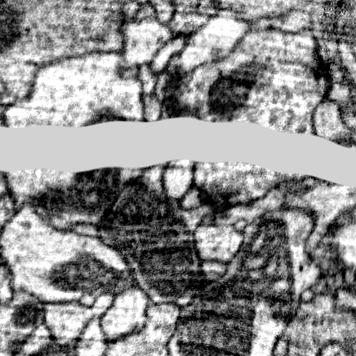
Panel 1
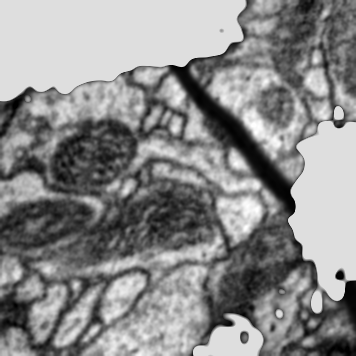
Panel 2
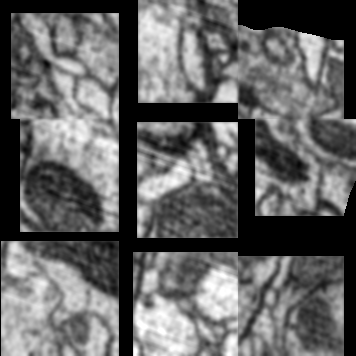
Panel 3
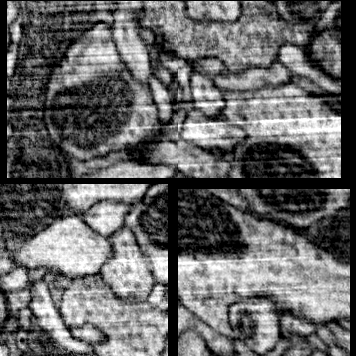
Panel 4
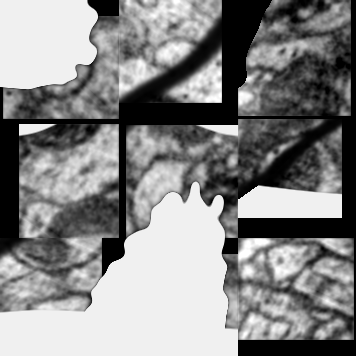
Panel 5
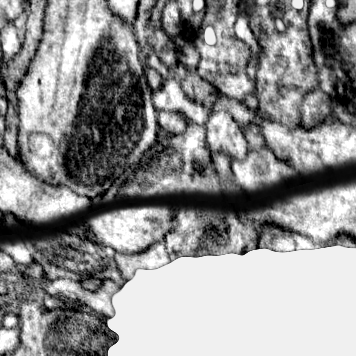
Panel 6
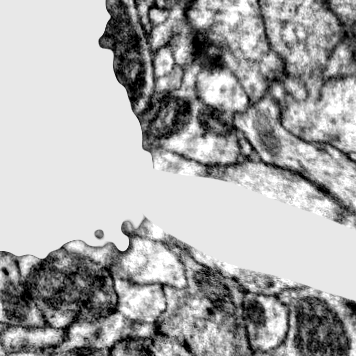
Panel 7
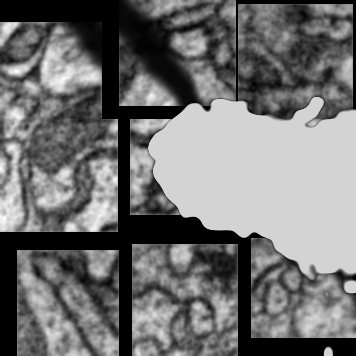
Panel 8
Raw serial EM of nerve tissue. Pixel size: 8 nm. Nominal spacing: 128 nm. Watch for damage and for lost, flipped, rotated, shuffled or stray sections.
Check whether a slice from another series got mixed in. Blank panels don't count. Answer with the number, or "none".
8

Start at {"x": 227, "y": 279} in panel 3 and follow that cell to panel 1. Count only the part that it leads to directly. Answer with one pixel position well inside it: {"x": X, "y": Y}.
{"x": 329, "y": 198}

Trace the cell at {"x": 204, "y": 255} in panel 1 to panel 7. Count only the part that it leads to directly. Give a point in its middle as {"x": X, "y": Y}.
{"x": 142, "y": 302}

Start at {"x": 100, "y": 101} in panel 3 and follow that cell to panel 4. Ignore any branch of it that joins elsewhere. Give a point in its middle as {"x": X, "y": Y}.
{"x": 86, "y": 333}

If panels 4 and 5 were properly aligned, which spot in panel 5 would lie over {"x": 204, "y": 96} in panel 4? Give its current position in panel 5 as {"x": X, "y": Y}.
{"x": 289, "y": 261}

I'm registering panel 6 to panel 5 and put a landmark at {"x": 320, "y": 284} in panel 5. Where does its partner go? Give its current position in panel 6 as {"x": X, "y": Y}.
{"x": 264, "y": 107}

